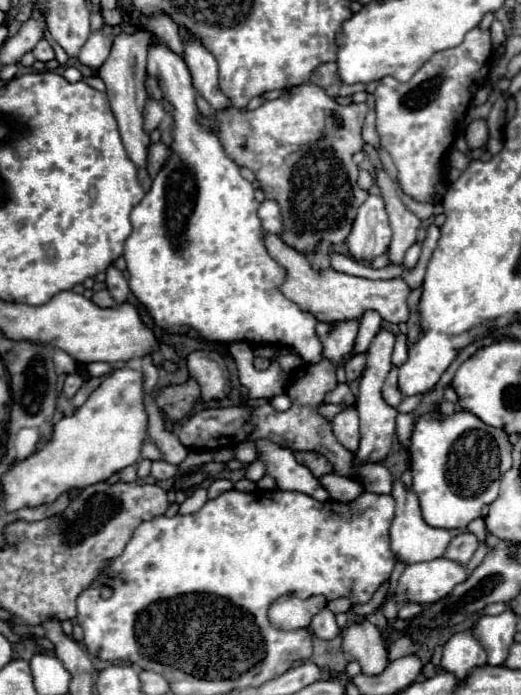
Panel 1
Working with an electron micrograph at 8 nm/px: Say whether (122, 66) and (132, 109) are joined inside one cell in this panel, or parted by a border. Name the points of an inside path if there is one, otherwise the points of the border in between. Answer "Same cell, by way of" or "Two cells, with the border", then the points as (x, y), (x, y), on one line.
Same cell, by way of (130, 84)

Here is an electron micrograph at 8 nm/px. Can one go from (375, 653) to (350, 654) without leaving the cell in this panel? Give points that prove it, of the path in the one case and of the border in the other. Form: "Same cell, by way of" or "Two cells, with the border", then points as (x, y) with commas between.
Same cell, by way of (375, 654)

